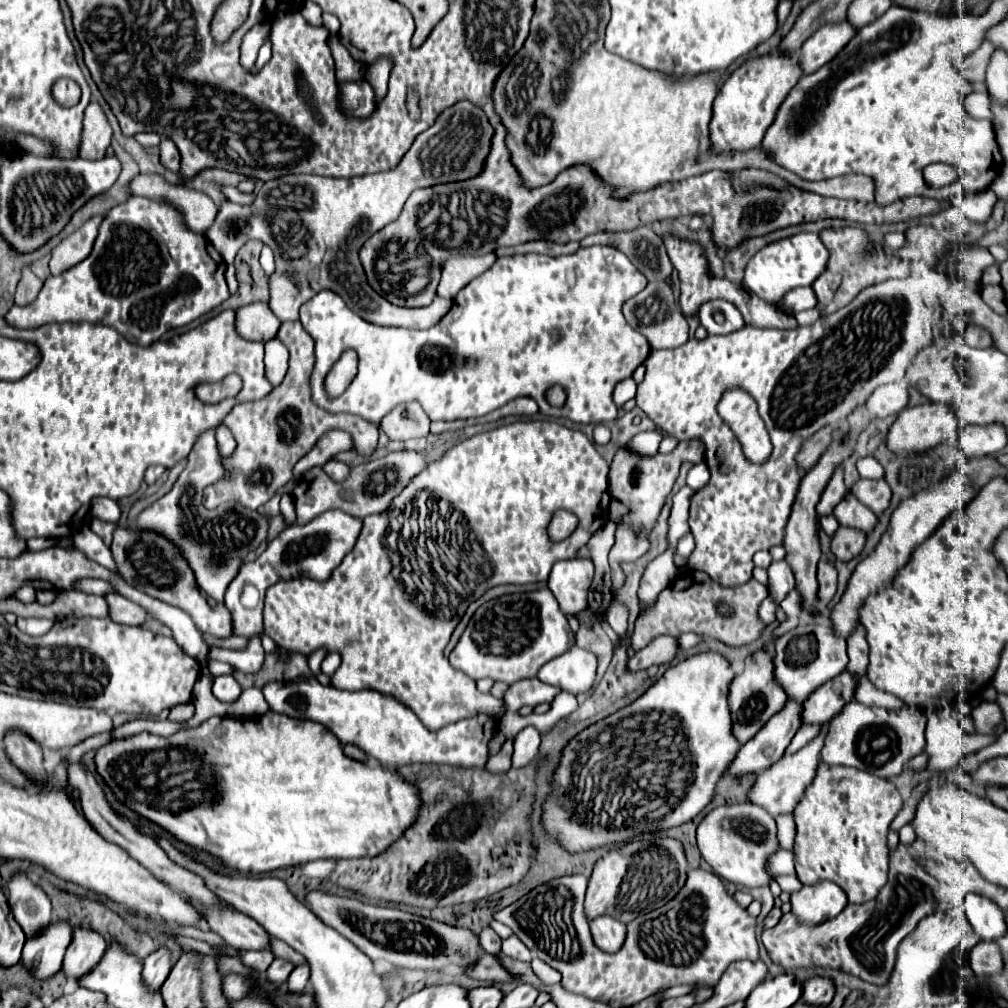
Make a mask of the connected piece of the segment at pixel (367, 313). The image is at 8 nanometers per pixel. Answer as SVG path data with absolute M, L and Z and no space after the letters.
M456 106L442 112L436 124L414 140L414 144L410 146L410 150L405 153L394 170L354 176L350 180L286 174L286 176L264 182L264 186L256 194L256 200L252 202L250 208L224 200L218 210L214 200L206 196L204 192L192 190L186 184L170 184L158 174L138 174L128 184L128 190L132 196L164 196L164 200L172 200L180 208L180 212L184 212L184 218L188 220L188 224L192 224L192 228L196 228L200 234L206 232L206 238L212 242L214 248L218 248L218 240L264 240L264 244L272 248L274 258L276 258L276 274L270 276L270 302L268 304L282 322L294 322L300 306L308 298L312 298L316 292L332 290L338 296L342 296L348 308L352 308L352 312L362 316L366 322L372 322L376 326L426 330L426 328L432 328L450 310L452 306L450 300L470 280L486 272L496 262L496 254L514 256L514 254L536 252L536 254L562 256L562 254L572 254L580 248L578 242L556 244L550 240L532 240L532 242L524 242L524 244L510 246L510 248L498 248L496 252L490 252L484 256L448 258L442 266L442 280L438 284L438 296L432 300L430 306L424 306L424 308L394 306L370 288L370 284L366 282L362 264L358 260L360 246L380 228L384 228L386 224L394 222L400 216L400 210L412 190L434 186L434 184L458 182L454 154L448 156L448 162L442 168L442 176L438 178L426 176L422 168L422 160L420 160L420 152L426 148L428 138L442 132L454 114L456 114Z

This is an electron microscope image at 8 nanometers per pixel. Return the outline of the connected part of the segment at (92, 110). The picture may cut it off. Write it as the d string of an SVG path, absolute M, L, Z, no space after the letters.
M90 102L84 110L84 122L82 122L82 138L78 146L78 156L88 160L100 160L106 156L106 148L112 140L110 124L100 110L96 102Z

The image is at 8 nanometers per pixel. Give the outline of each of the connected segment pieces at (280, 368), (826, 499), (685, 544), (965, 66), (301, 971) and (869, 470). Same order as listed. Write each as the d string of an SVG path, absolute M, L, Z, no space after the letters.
M278 338L266 342L264 364L266 364L266 376L270 384L278 386L284 380L288 370L288 348Z
M838 468L832 476L832 480L828 482L818 506L816 506L816 512L818 512L818 520L826 514L830 514L834 510L834 506L840 502L840 498L846 494L846 486L842 482L842 468Z
M688 533L678 541L677 552L684 558L688 558L695 548L694 538Z
M984 40L984 44L968 58L964 58L962 62L958 62L958 72L964 76L964 78L984 78L986 76L986 68L988 68L988 62L990 62L990 56L992 56L994 48L988 40Z
M300 964L300 966L296 966L294 970L292 970L292 974L288 976L288 990L292 990L292 992L302 992L304 990L304 986L306 986L306 982L308 982L308 966L306 964Z
M873 456L860 458L856 466L861 478L877 480L884 475L882 466Z

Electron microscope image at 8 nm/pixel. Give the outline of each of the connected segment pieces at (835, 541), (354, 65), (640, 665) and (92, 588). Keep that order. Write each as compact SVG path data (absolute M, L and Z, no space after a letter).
M838 528L838 532L830 542L830 550L838 560L850 562L862 552L864 542L866 542L866 536L862 532L856 532L854 528Z
M336 36L330 38L330 48L332 48L332 56L336 62L336 78L338 82L352 82L352 80L360 80L364 76L364 64L356 62L350 52L340 44L340 40Z
M658 636L656 640L652 640L648 644L648 648L636 652L630 660L628 660L628 670L630 672L638 672L638 670L646 670L652 664L668 664L674 656L676 656L676 638L668 638L668 636Z
M80 580L80 588L84 588L86 592L92 592L92 594L100 594L100 596L104 596L108 586L106 586L104 580Z

